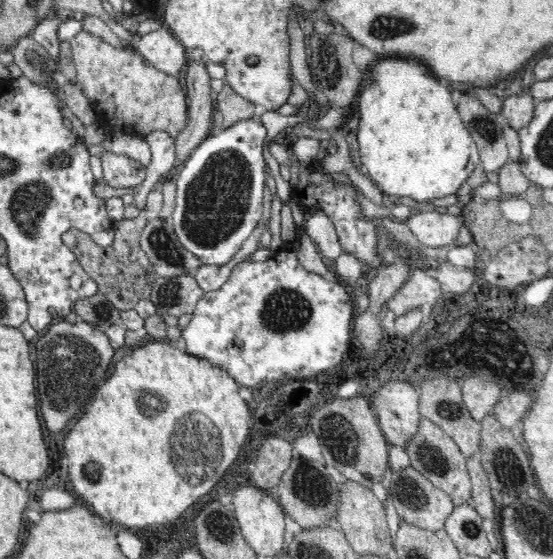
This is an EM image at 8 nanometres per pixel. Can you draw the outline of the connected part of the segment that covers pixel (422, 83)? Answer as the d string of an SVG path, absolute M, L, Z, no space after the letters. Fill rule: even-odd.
M381 54L389 55L389 58L377 58L375 66L371 68L371 84L365 84L361 94L359 94L359 102L357 102L357 110L359 110L359 132L357 132L356 142L359 150L359 156L361 157L361 163L367 168L367 174L369 174L370 180L379 187L383 194L387 196L393 196L393 200L399 197L413 198L419 204L426 204L429 200L438 197L451 196L457 192L457 188L466 181L466 179L472 174L475 168L480 164L480 156L475 141L471 136L471 133L467 130L467 127L462 121L461 115L458 113L457 107L453 103L453 96L451 92L437 80L433 78L431 70L427 68L426 63L419 62L413 57L403 57L402 54Z

